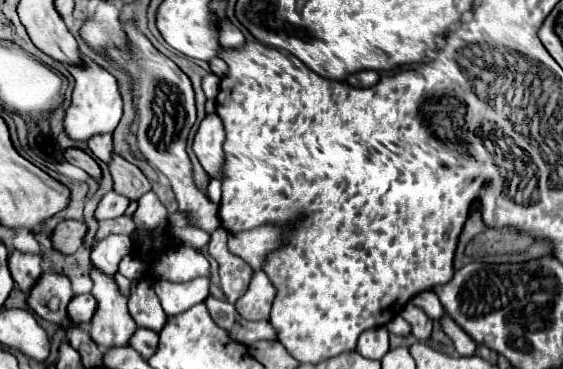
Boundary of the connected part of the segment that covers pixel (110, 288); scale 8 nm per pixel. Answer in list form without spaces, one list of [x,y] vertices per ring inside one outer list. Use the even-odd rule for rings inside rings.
[[[96,267],[92,269],[92,281],[92,297],[96,297],[98,307],[92,317],[90,337],[102,351],[112,347],[128,347],[128,337],[132,337],[138,325],[126,309],[126,299],[120,295],[114,279],[106,277]]]

